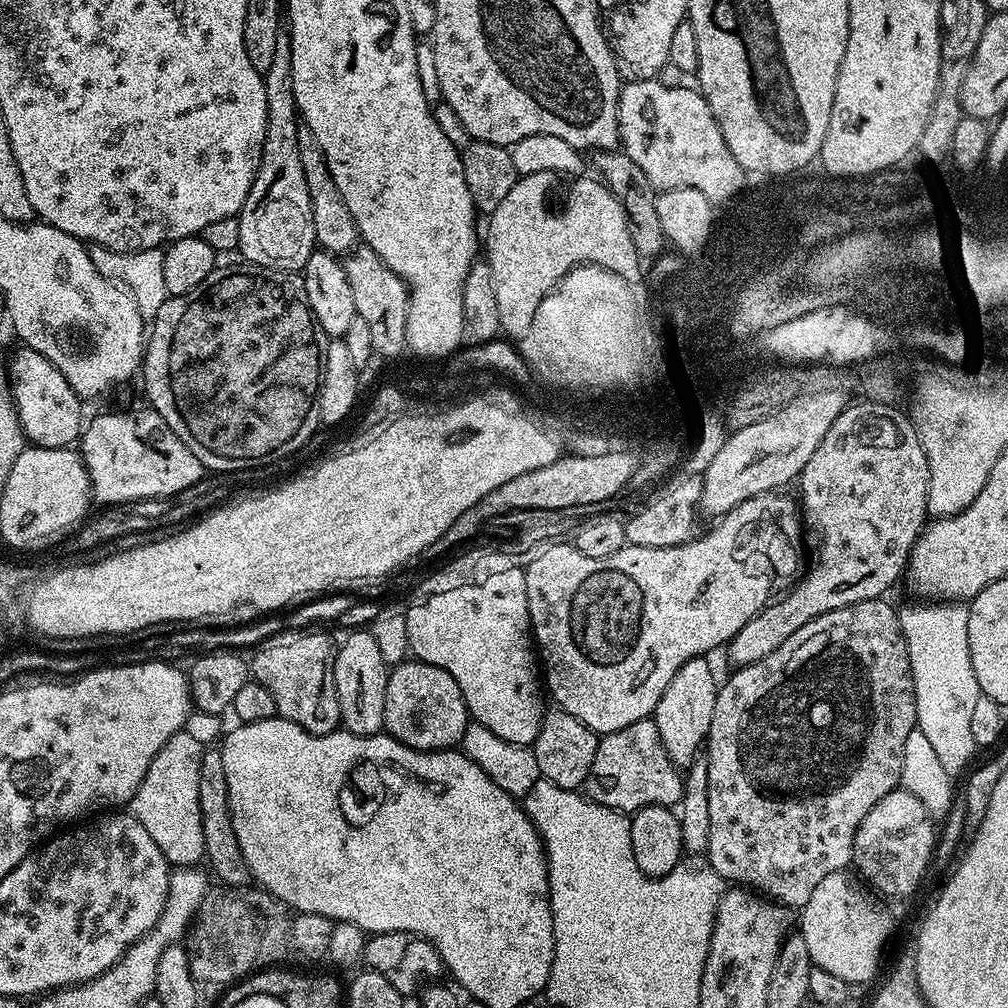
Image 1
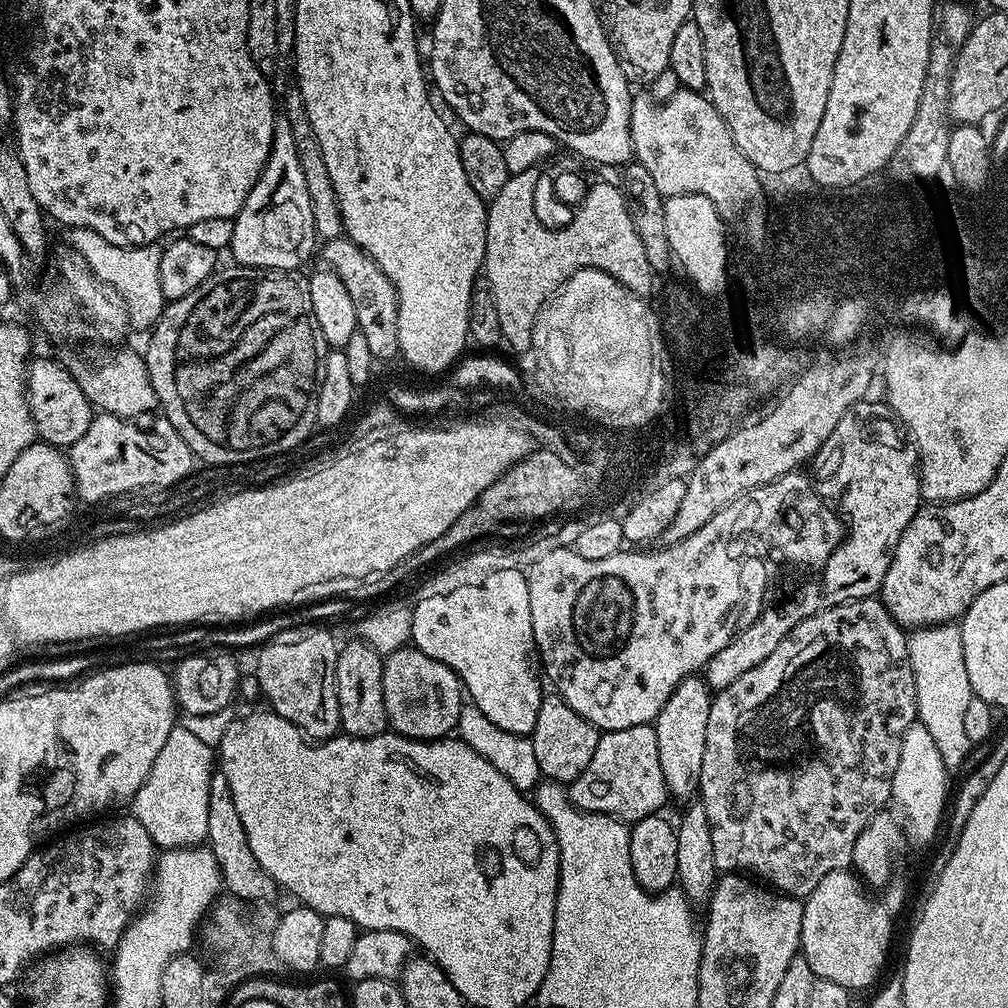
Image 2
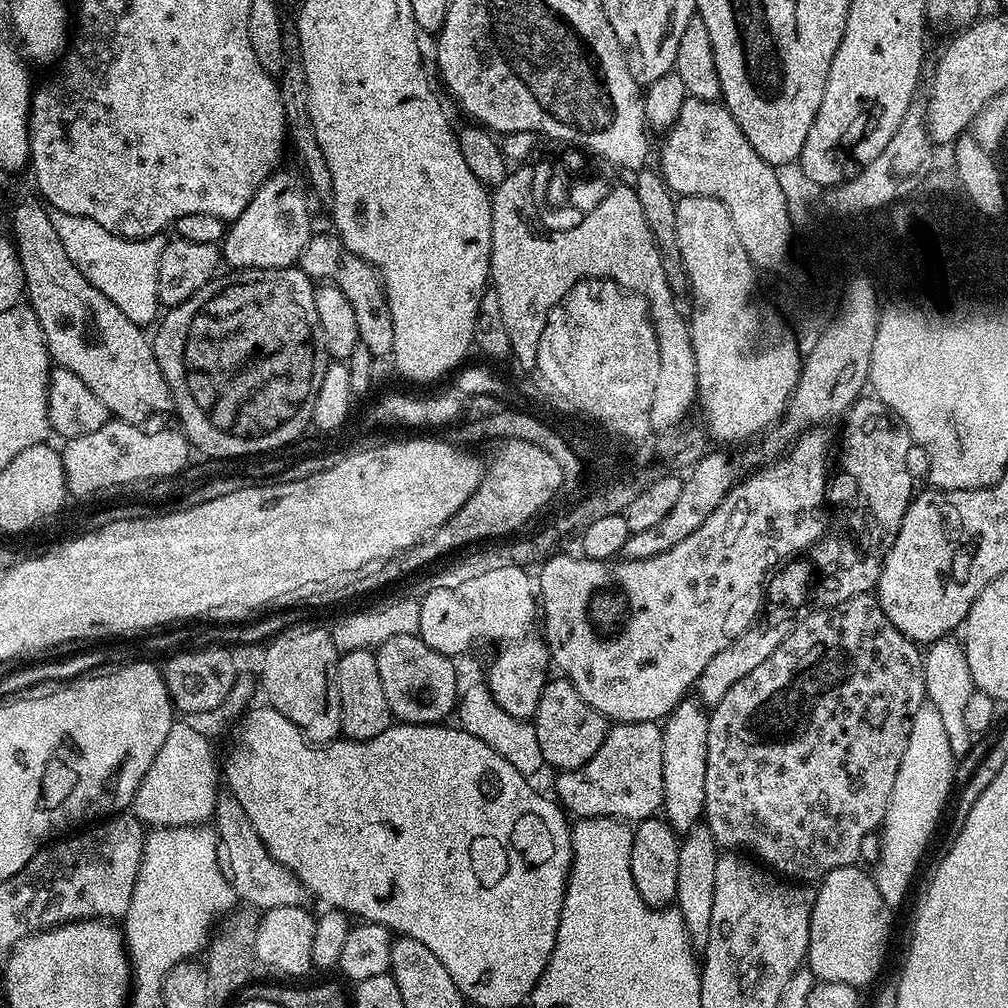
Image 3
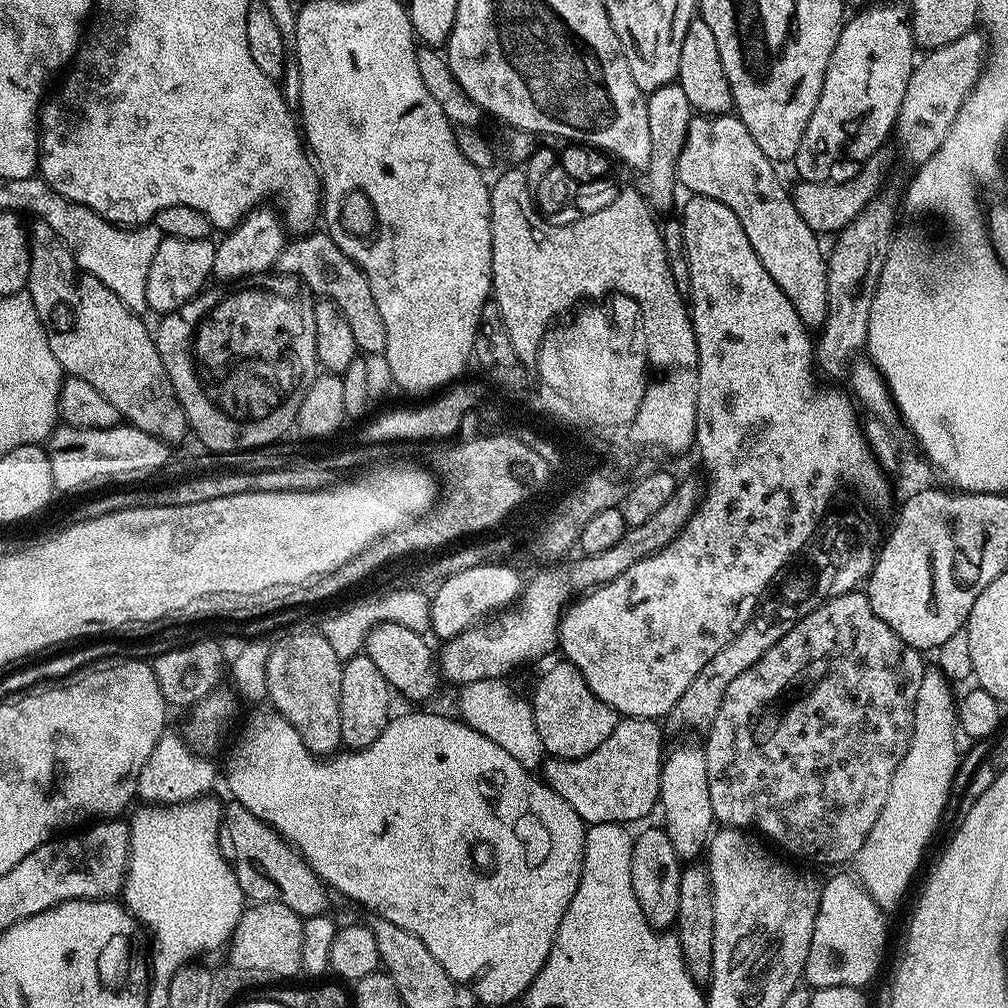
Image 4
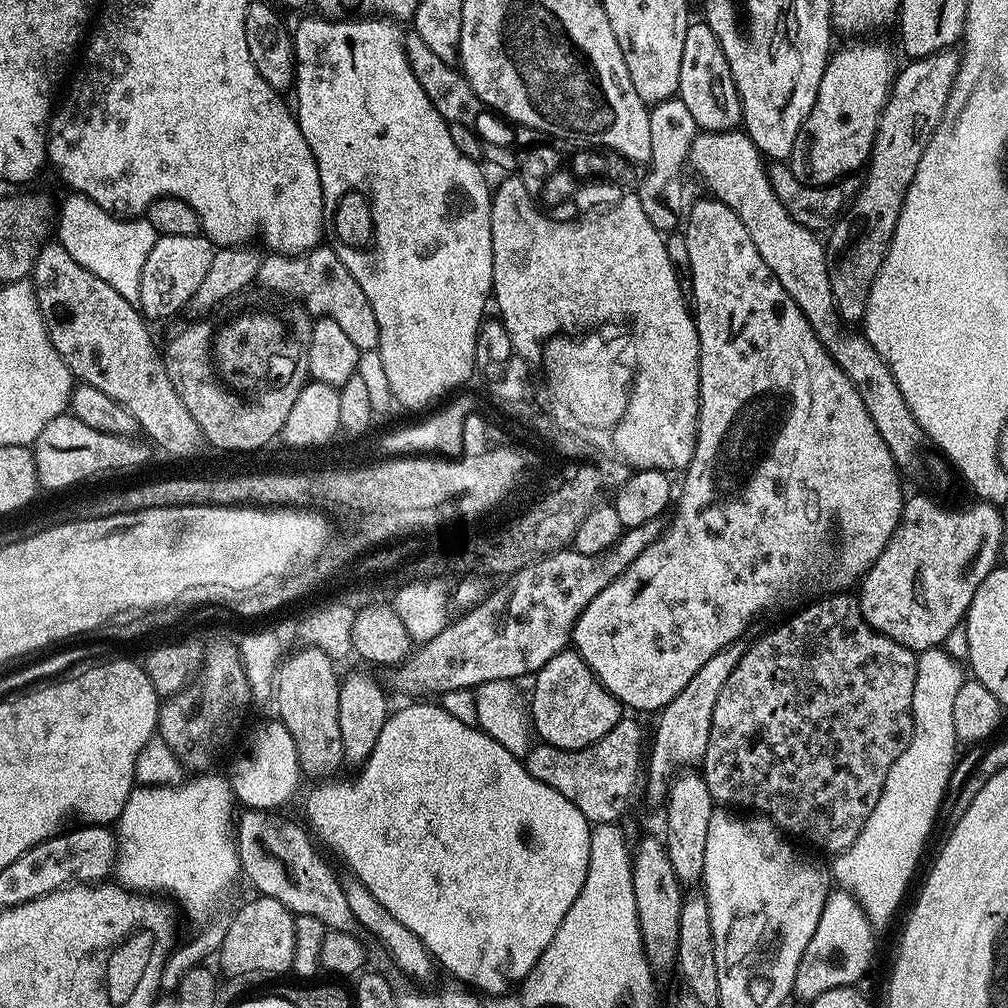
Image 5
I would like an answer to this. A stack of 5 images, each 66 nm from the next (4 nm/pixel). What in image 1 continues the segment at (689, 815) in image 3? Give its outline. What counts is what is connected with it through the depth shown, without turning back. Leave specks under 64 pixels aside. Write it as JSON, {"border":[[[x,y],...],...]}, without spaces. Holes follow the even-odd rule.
{"border":[[[697,658],[684,664],[670,686],[666,686],[654,713],[662,746],[672,765],[680,770],[688,770],[698,759],[696,751],[699,748],[701,751],[702,745],[707,741],[710,718],[714,718],[718,680],[712,677],[712,668],[708,662],[707,659]]]}

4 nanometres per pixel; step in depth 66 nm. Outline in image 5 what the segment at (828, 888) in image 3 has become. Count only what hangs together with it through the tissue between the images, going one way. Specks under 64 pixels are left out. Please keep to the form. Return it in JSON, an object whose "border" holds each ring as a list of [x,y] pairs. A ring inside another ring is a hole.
{"border":[[[833,890],[828,893],[828,901],[822,910],[822,918],[818,918],[818,926],[814,929],[814,938],[810,938],[810,946],[806,946],[806,954],[802,954],[802,962],[798,962],[798,972],[794,974],[792,991],[795,999],[811,1002],[820,994],[835,987],[859,985],[864,971],[869,970],[873,963],[868,959],[869,940],[868,929],[863,922],[863,914],[855,900],[843,890]]]}

